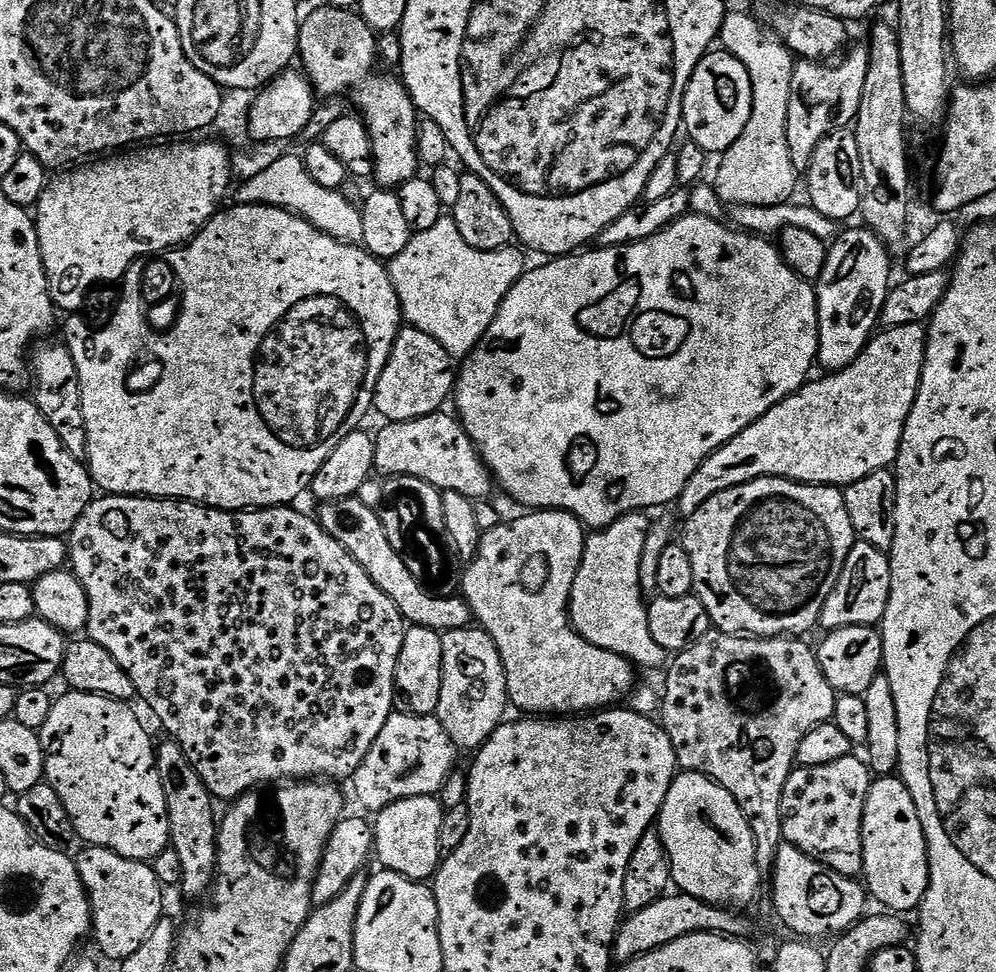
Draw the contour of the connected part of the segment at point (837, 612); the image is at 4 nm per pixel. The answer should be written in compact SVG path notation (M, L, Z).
M857 542L850 550L846 562L842 566L842 574L838 578L838 586L826 598L826 606L822 606L819 627L824 630L845 628L846 626L876 626L881 623L886 614L886 606L892 589L892 562L889 553L878 550L874 546Z

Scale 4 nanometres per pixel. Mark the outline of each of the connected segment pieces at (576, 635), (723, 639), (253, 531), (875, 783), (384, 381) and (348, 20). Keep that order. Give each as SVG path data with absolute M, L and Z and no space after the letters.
M532 510L528 516L520 516L517 520L509 522L501 522L494 530L483 533L480 538L480 545L476 551L475 560L467 565L468 568L462 572L462 596L468 601L469 607L475 623L483 628L485 632L490 634L490 638L494 638L498 654L502 658L502 666L506 674L506 682L508 683L508 699L511 707L521 708L524 714L539 714L544 718L564 718L569 714L592 714L597 710L607 710L613 706L619 705L623 698L631 697L634 689L637 687L636 681L637 669L632 661L627 660L625 656L614 654L610 650L602 650L598 646L594 646L586 638L582 638L580 633L572 627L572 617L569 609L566 607L566 598L571 597L572 587L574 586L574 578L578 574L578 566L582 562L582 554L584 553L584 541L586 539L586 529L577 516L572 516L569 512L558 512L555 510Z
M715 630L707 632L705 636L698 638L698 642L691 644L686 651L675 653L674 659L667 665L668 681L664 684L664 690L662 688L662 703L659 705L658 720L674 746L677 765L683 771L701 772L702 775L709 776L714 783L722 786L722 790L726 790L732 795L734 802L738 802L742 814L746 814L746 822L750 822L750 830L754 834L760 879L764 882L771 881L776 855L780 845L785 843L782 834L782 790L786 786L786 782L796 764L798 746L802 742L802 738L806 738L806 734L810 734L810 730L814 730L814 726L827 724L831 721L838 695L830 686L830 682L826 682L813 645L803 644L804 642L803 639L790 636L761 638L759 636L731 636L725 632Z
M104 494L93 499L92 503L86 506L82 518L78 518L78 522L72 527L70 533L70 571L82 582L82 586L86 590L86 598L90 602L87 635L94 642L98 642L98 646L102 646L102 650L110 650L110 654L114 654L114 662L118 662L118 666L122 666L122 670L126 670L126 674L130 674L130 682L134 682L137 697L148 703L149 710L160 719L161 726L168 731L167 735L175 740L178 746L182 746L186 758L190 758L194 770L198 770L202 782L217 801L235 802L241 796L245 796L247 792L259 789L261 786L272 786L277 782L303 782L321 778L328 782L347 781L356 773L358 766L362 766L366 754L370 754L370 746L374 746L374 738L378 738L378 734L382 734L382 726L386 726L386 722L392 717L394 705L398 700L396 667L398 666L398 654L402 654L402 642L406 631L403 614L398 610L398 606L394 606L394 602L390 602L390 598L386 598L386 594L382 594L382 590L378 590L378 586L374 586L370 574L366 574L366 570L362 570L362 566L358 566L358 562L353 556L320 525L319 519L312 517L311 520L310 517L303 516L294 509L295 507L292 506L281 506L242 512L224 512L221 508L209 508L203 504L194 504L191 500Z
M895 775L882 776L872 781L872 788L868 791L866 798L866 810L864 811L864 821L862 822L862 842L864 843L864 870L862 873L863 883L866 891L873 901L881 904L881 909L892 914L908 914L908 911L919 909L920 903L924 900L924 895L928 889L928 851L926 850L926 838L922 830L922 822L918 822L918 806L914 806L914 798L910 798L910 790Z
M401 327L394 350L390 350L390 362L386 362L386 370L382 370L382 378L378 378L378 386L374 390L376 408L385 416L383 419L395 422L429 416L441 411L453 392L453 357L448 356L446 350L430 338L430 334L422 334L422 330L417 328Z
M316 8L308 17L303 17L298 28L298 60L302 71L312 83L313 89L320 98L347 94L351 88L356 88L356 100L360 103L358 109L364 125L368 127L370 142L372 143L372 170L374 180L384 190L396 190L407 180L417 179L416 168L421 167L419 154L416 152L416 132L418 113L410 94L404 88L404 81L392 76L368 76L372 67L378 64L377 59L377 33L372 31L370 25L361 17L359 11L347 8Z

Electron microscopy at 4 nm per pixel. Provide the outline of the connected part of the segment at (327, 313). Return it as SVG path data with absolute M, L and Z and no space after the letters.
M333 296L306 298L285 314L283 320L272 329L272 333L265 338L264 345L260 347L260 354L256 361L256 377L254 378L254 398L260 411L260 417L268 423L268 429L277 434L288 434L284 432L329 432L332 438L340 439L353 429L354 424L352 424L351 416L352 411L356 408L356 403L368 395L368 389L365 386L367 369L368 347L364 341L364 331L360 328L360 323L356 321L356 317L352 315L352 311Z

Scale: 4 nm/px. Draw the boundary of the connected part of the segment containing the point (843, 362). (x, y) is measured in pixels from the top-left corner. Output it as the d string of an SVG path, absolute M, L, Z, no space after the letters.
M859 227L852 228L849 232L841 231L831 241L825 265L814 282L820 323L818 364L828 374L840 372L850 366L850 362L854 362L858 354L862 354L877 331L880 311L884 309L888 297L888 275L892 272L892 260L888 256L880 256L886 251L886 245L869 227Z

